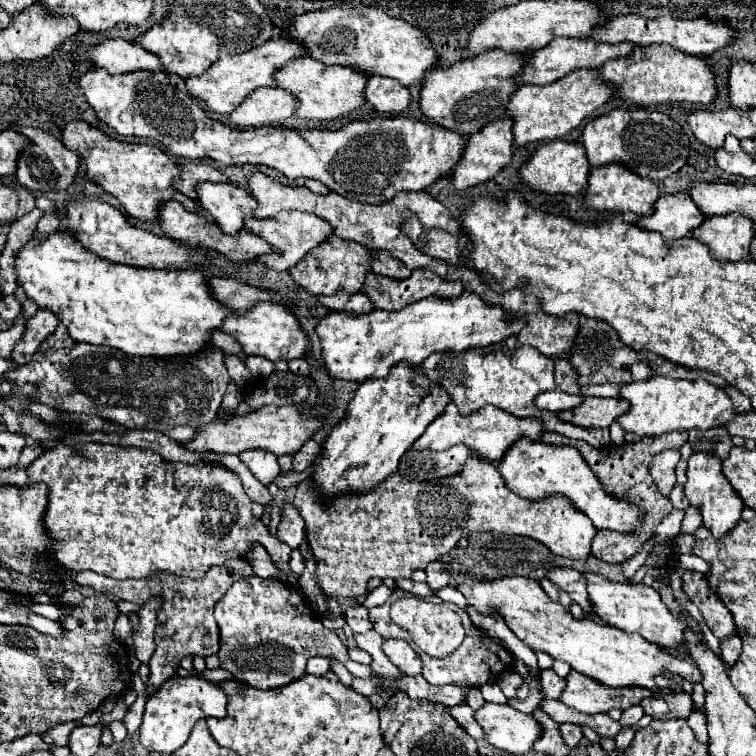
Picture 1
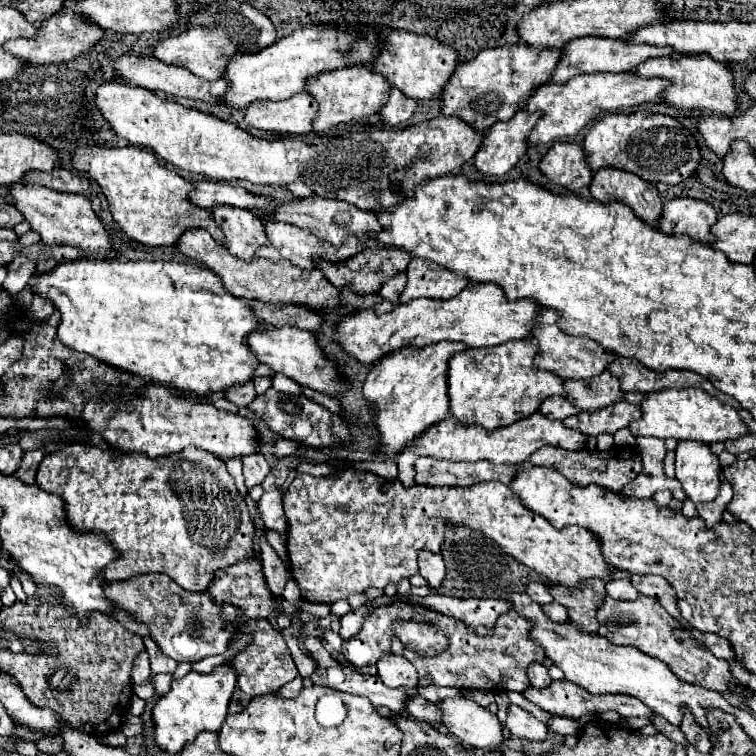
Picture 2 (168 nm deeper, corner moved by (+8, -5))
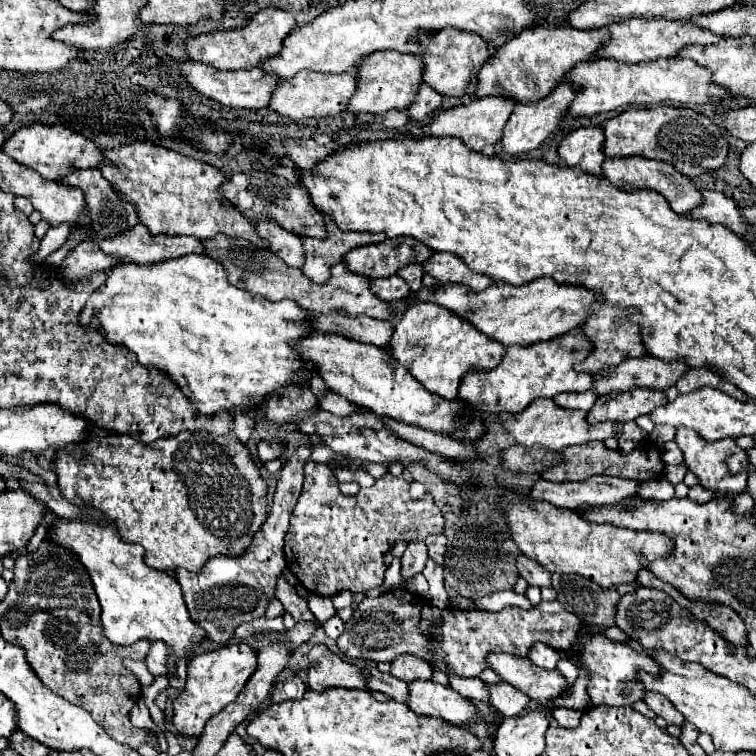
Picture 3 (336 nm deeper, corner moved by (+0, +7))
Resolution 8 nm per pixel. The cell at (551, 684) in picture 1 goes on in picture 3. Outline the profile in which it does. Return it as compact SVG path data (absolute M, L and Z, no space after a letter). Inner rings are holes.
M538 642L538 644L534 644L534 646L530 648L528 658L530 658L536 666L546 668L546 670L554 670L554 668L556 668L556 662L560 660L558 650L554 650L552 646L546 646L546 644L542 644L542 642Z

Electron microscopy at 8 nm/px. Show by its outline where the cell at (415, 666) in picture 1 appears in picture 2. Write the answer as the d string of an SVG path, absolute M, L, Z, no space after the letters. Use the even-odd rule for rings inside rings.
M396 654L384 656L378 664L378 676L388 688L416 688L418 686L418 672L414 672L414 666L404 658Z

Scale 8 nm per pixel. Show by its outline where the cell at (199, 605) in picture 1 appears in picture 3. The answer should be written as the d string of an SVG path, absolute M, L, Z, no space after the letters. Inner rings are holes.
M302 444L294 450L294 454L284 462L272 510L262 524L262 528L254 534L250 546L244 550L242 556L214 556L210 558L200 572L190 572L178 568L176 580L182 588L186 608L190 614L196 614L196 624L206 630L206 638L212 642L228 642L234 630L242 622L252 622L262 618L268 604L276 598L276 578L286 566L284 558L284 536L288 532L290 512L300 496L302 482L304 482L304 464L310 460L312 444Z

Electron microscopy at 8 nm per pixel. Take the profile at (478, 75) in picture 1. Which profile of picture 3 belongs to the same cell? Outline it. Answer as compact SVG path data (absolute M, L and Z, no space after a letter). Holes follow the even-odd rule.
M570 26L556 28L524 28L518 36L498 46L478 72L478 90L474 98L500 96L514 102L542 100L578 62L594 60L594 52L602 46L608 32L602 30L576 30ZM540 90L540 96L538 96Z

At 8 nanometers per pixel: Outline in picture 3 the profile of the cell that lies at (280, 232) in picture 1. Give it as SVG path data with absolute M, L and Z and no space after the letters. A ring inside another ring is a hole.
M324 216L328 238L310 238L302 236L304 246L304 266L302 274L310 276L314 282L326 282L330 274L330 266L336 262L342 262L342 256L350 252L352 248L366 246L366 244L378 244L386 240L386 236L370 234L370 232L344 232L336 226L336 222L330 216Z

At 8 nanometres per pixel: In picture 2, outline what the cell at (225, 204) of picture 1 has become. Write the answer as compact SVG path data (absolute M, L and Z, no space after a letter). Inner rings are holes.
M216 206L212 208L212 214L226 236L228 250L240 260L250 262L256 258L258 248L270 246L264 232L264 222L256 214L230 206Z

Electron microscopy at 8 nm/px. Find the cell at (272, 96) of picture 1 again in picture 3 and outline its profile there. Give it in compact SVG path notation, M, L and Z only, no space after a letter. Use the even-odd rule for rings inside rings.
M298 72L292 80L284 80L276 86L276 90L270 96L268 108L280 116L286 116L290 120L302 122L302 120L320 120L324 116L336 116L340 114L350 96L356 90L356 80L352 74L316 74L316 72Z

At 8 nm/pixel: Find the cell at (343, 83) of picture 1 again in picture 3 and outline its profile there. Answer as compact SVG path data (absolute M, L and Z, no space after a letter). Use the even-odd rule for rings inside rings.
M374 52L372 56L366 56L356 66L356 82L358 88L348 100L346 110L348 112L372 112L372 114L386 114L388 110L404 110L410 100L414 100L414 94L418 90L418 84L422 82L422 60L416 54L400 54L400 52Z

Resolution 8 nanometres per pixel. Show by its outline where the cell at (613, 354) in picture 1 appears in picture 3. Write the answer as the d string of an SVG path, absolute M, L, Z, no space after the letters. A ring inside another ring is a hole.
M688 368L686 374L682 378L678 378L678 382L674 386L680 394L692 392L694 388L700 388L700 386L716 386L718 390L722 390L722 392L734 396L734 398L748 398L740 388L736 388L734 384L726 382L720 376L714 376L714 372L704 370L704 368Z

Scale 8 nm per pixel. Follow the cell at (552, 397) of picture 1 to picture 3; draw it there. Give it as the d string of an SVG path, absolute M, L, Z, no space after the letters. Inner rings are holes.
M586 390L586 392L562 392L562 394L556 394L552 400L562 406L562 408L570 408L570 410L584 410L588 412L594 404L598 396L594 396L592 390Z

